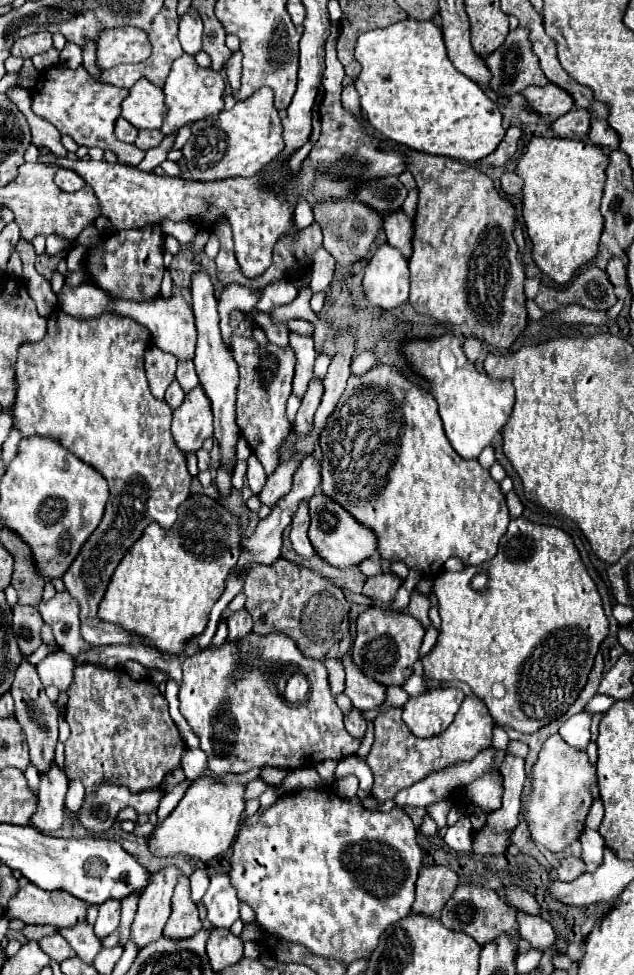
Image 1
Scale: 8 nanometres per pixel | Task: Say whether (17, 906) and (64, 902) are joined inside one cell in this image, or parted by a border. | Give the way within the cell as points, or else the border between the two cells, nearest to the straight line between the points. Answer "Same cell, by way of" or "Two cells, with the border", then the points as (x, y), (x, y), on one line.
Same cell, by way of (41, 908)

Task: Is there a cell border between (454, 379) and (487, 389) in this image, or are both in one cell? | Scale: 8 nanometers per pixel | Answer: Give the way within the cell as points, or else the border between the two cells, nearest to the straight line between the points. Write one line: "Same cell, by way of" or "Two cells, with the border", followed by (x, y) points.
Same cell, by way of (460, 373)

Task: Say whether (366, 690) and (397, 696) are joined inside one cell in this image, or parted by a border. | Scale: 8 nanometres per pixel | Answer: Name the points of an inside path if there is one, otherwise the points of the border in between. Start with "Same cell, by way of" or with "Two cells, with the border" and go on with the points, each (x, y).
Two cells, with the border (382, 708), (383, 704), (385, 704), (387, 699), (386, 688)

